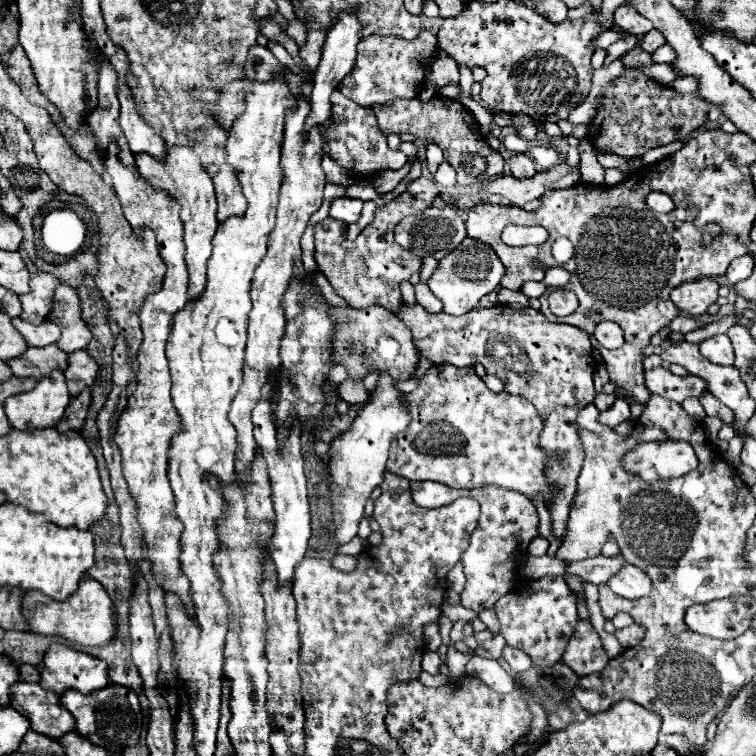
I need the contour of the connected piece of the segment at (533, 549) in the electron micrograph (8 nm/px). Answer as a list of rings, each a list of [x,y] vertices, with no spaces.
[[[534,537],[528,545],[530,555],[544,555],[546,549],[548,549],[548,539],[544,539],[544,537]]]

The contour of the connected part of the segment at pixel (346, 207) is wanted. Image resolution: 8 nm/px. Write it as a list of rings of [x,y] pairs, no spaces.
[[[340,197],[332,203],[330,207],[330,217],[338,219],[338,221],[344,221],[344,223],[356,223],[360,219],[360,213],[362,213],[362,205],[364,201],[360,199],[348,199],[348,197]]]

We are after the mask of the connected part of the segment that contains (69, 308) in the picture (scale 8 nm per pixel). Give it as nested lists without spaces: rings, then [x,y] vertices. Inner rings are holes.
[[[60,283],[56,287],[52,313],[48,315],[48,319],[56,321],[62,327],[58,345],[60,349],[64,349],[64,353],[86,349],[88,343],[92,341],[92,333],[82,319],[82,305],[78,291],[72,285]]]

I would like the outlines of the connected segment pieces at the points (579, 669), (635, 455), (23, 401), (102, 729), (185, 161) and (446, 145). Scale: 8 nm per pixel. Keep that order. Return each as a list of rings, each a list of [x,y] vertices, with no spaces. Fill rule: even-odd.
[[[578,621],[560,663],[570,667],[576,675],[598,673],[606,667],[608,655],[600,643],[598,633],[590,623]]]
[[[668,441],[666,447],[662,443],[644,443],[624,457],[624,469],[644,481],[682,477],[696,469],[696,465],[696,453],[686,441]]]
[[[54,369],[48,377],[38,381],[36,389],[10,397],[4,409],[14,429],[32,431],[38,427],[56,427],[68,403],[70,393],[64,371]]]
[[[110,683],[104,689],[98,689],[96,693],[64,693],[62,705],[70,711],[70,715],[76,719],[76,731],[92,741],[94,745],[100,745],[112,753],[122,753],[126,747],[136,745],[142,731],[142,711],[138,693],[130,687]]]
[[[166,147],[166,159],[158,161],[150,157],[148,153],[136,153],[134,155],[136,169],[144,179],[152,181],[152,185],[162,185],[162,189],[168,189],[172,197],[180,203],[180,219],[184,221],[184,243],[186,243],[186,265],[190,275],[188,285],[188,297],[194,299],[204,291],[204,279],[206,279],[206,263],[212,253],[212,239],[218,229],[216,219],[216,195],[212,179],[208,177],[206,169],[198,161],[196,153],[190,147]]]
[[[436,95],[430,101],[420,101],[416,97],[412,101],[394,101],[388,105],[374,105],[372,109],[376,113],[378,127],[384,135],[412,133],[422,141],[432,141],[440,145],[440,149],[444,151],[444,159],[446,163],[454,167],[460,185],[482,183],[504,171],[504,157],[500,155],[500,151],[494,151],[488,145],[484,133],[480,131],[478,121],[472,117],[472,113],[462,103],[454,99]]]

